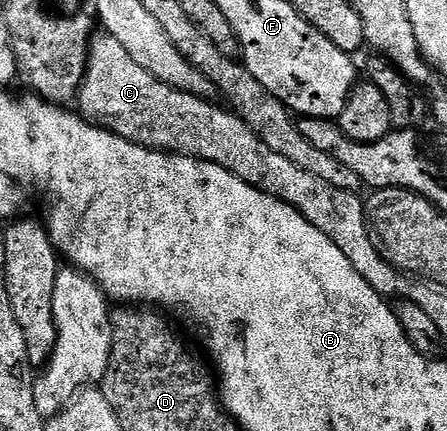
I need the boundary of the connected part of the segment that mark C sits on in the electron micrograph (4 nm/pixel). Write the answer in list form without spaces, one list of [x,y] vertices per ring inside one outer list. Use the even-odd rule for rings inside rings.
[[[107,34],[100,36],[91,39],[86,73],[76,94],[76,101],[78,100],[80,106],[78,110],[83,117],[103,129],[115,131],[116,134],[140,146],[188,154],[206,162],[217,162],[219,166],[224,166],[243,182],[258,186],[264,193],[275,196],[279,207],[289,206],[299,212],[305,220],[304,227],[307,230],[317,230],[322,236],[323,234],[328,236],[330,238],[328,240],[346,255],[351,266],[379,292],[381,297],[385,297],[388,290],[396,290],[400,282],[407,282],[410,276],[397,271],[396,267],[384,258],[376,240],[372,237],[362,198],[360,200],[356,194],[351,194],[349,191],[334,191],[288,159],[270,156],[257,135],[236,113],[229,109],[226,111],[188,92],[172,88],[173,85],[159,80],[136,64],[118,40]]]

